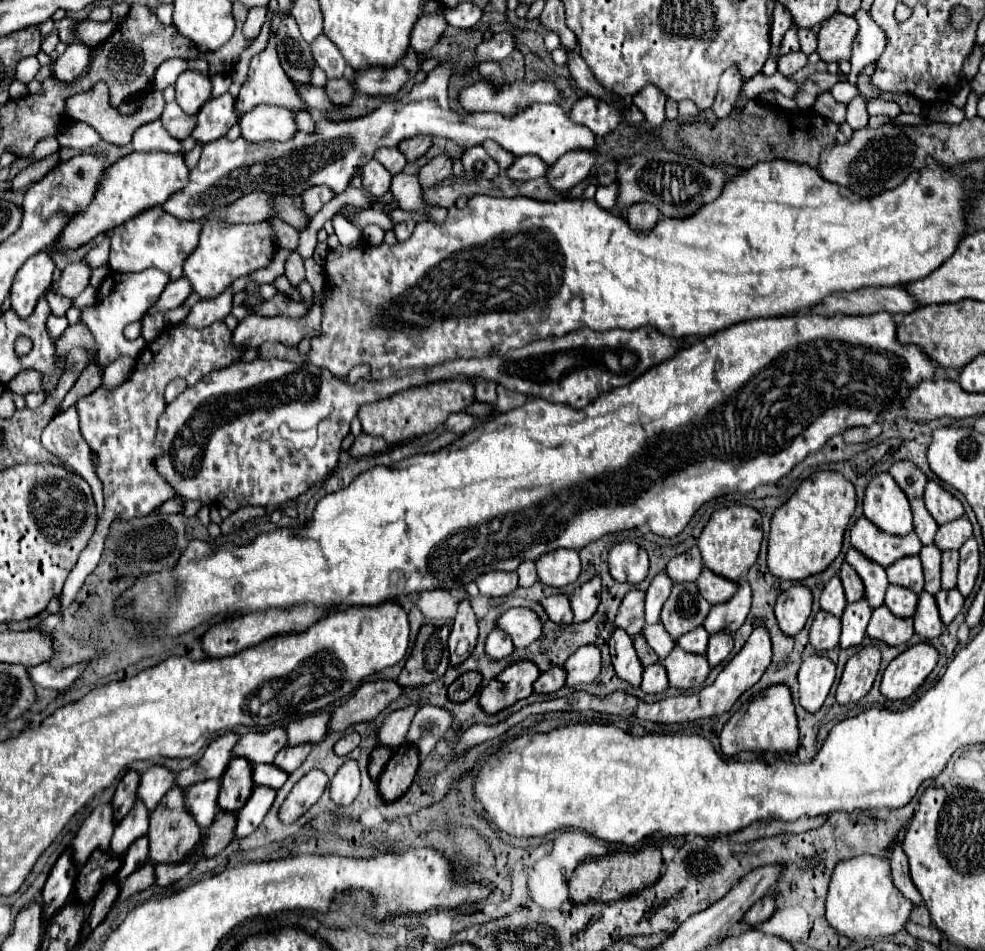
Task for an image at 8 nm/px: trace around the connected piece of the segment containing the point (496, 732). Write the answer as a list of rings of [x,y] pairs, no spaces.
[[[498,723],[498,725],[472,725],[460,737],[460,741],[456,745],[456,751],[462,753],[470,745],[476,745],[476,743],[482,743],[482,741],[488,741],[488,739],[494,739],[494,737],[500,737],[500,735],[502,735],[502,723]]]

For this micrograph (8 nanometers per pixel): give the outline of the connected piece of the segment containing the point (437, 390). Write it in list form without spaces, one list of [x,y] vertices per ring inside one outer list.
[[[452,379],[448,383],[434,383],[434,385],[426,385],[426,387],[406,389],[402,393],[396,393],[396,395],[392,395],[388,399],[378,401],[378,403],[364,405],[358,411],[358,417],[362,421],[362,429],[368,435],[382,437],[386,443],[394,445],[394,443],[410,441],[414,437],[420,437],[420,435],[436,431],[446,421],[446,417],[450,413],[466,411],[474,403],[476,403],[474,385],[470,381]]]

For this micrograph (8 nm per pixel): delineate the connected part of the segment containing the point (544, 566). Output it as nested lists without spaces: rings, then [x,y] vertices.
[[[556,549],[536,561],[538,579],[550,587],[566,587],[580,575],[580,557],[572,549]]]

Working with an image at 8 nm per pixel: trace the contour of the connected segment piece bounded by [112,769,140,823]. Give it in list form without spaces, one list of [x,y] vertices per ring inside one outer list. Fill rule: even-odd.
[[[132,769],[120,781],[120,785],[116,789],[116,795],[112,799],[114,813],[116,813],[116,817],[114,817],[116,823],[122,821],[122,817],[126,817],[126,813],[136,803],[136,799],[138,799],[138,783],[140,783],[140,773],[138,771],[132,771]]]

